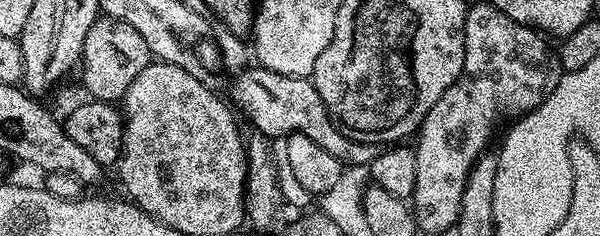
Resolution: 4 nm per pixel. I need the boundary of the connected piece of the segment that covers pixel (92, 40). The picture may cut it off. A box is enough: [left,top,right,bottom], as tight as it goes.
[81,16,153,103]

